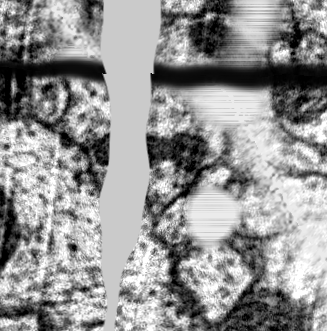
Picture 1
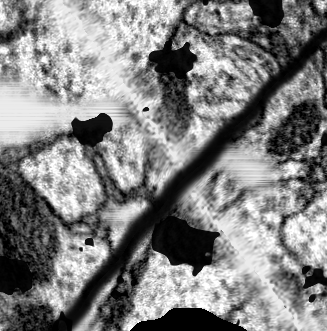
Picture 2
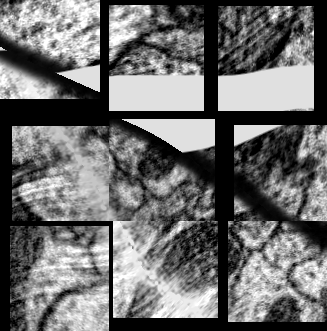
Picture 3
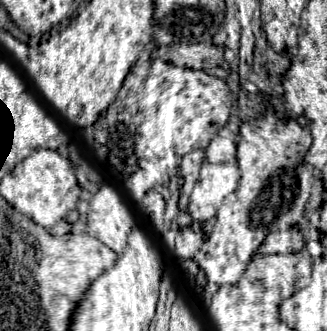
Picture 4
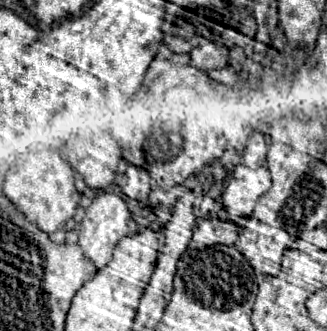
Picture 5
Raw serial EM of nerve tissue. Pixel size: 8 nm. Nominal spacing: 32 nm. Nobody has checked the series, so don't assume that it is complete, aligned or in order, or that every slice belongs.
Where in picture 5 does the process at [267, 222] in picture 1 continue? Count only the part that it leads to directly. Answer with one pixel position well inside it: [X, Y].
[107, 220]

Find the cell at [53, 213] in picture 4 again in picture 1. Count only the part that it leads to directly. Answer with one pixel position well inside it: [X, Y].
[217, 277]

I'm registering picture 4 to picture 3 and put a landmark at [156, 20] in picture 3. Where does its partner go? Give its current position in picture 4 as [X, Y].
[158, 33]

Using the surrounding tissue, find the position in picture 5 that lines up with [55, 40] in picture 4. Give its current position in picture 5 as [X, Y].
[68, 26]

